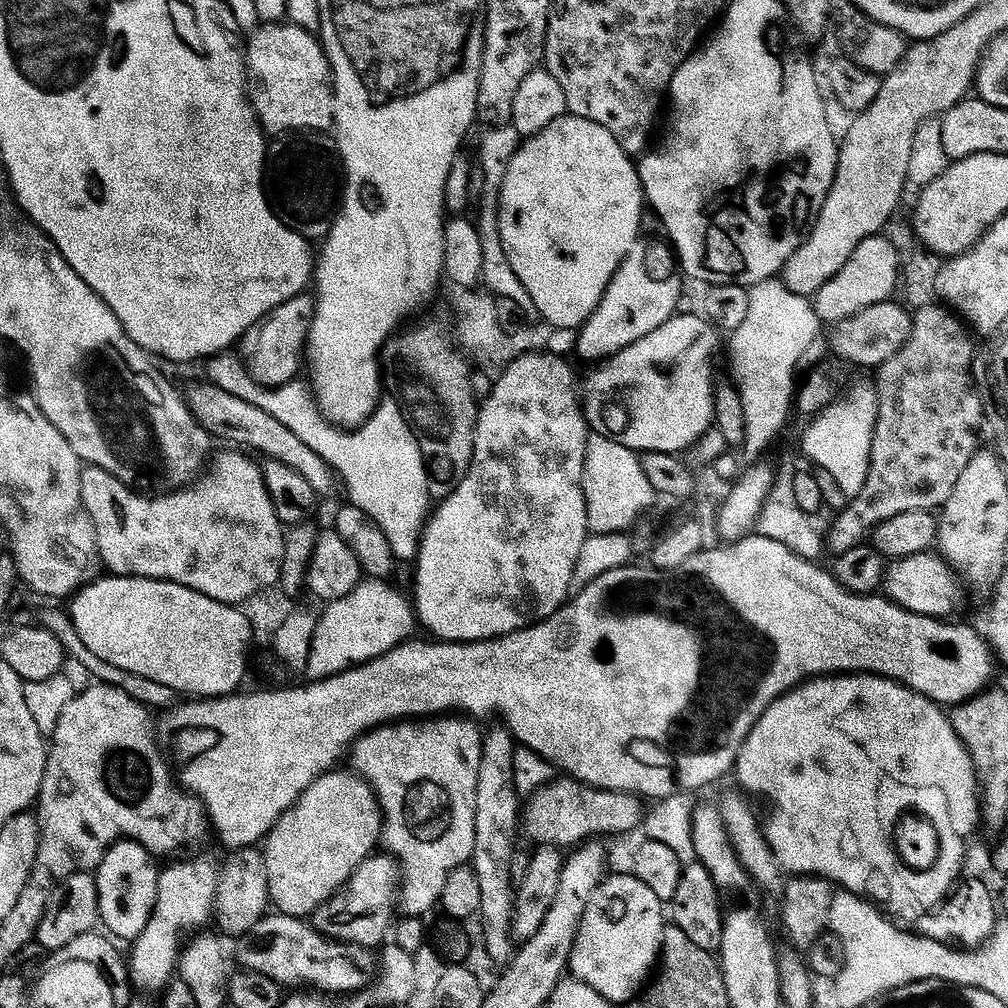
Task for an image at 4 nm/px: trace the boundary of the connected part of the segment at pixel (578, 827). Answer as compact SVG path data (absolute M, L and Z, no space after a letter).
M564 774L559 778L553 778L548 783L541 785L527 797L522 808L522 832L529 836L533 845L555 844L557 846L576 846L581 842L594 838L596 834L606 832L632 832L641 827L645 817L645 801L634 792L619 792L609 788L595 788L584 784L581 780L574 780Z

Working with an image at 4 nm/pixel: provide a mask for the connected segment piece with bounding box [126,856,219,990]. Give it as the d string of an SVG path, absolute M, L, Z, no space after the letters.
M188 856L185 860L176 860L173 859L171 862L173 864L168 864L159 869L158 875L156 877L156 901L154 902L154 906L152 907L152 913L150 914L150 918L146 922L146 926L142 930L142 934L138 934L136 939L131 941L130 948L132 948L132 957L129 955L126 960L126 967L130 973L130 984L133 989L136 988L158 988L158 990L163 989L165 985L169 983L173 979L174 973L178 968L178 961L180 959L180 950L182 947L182 939L180 940L180 931L183 930L184 924L204 924L213 919L214 909L213 904L215 902L215 894L216 894L216 884L219 881L219 871L217 861L214 862L208 856Z

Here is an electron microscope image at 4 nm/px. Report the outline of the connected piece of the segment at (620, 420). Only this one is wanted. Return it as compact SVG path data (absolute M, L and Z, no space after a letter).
M673 314L662 326L650 330L638 342L620 349L615 355L605 359L582 384L582 407L588 419L589 429L597 436L609 436L622 446L637 454L645 452L683 453L683 448L691 449L703 432L713 427L714 379L712 380L712 359L721 337L718 330L703 315L680 316Z

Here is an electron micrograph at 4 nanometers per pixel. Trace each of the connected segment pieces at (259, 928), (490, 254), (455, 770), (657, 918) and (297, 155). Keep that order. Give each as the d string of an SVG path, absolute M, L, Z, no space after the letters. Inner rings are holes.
M270 912L252 931L254 945L240 952L239 965L243 969L264 974L281 987L317 986L317 991L348 992L354 994L369 987L379 975L379 955L371 948L354 943L342 943L323 936L303 917ZM312 984L312 985L308 985Z
M510 122L489 127L485 132L488 133L480 140L480 161L478 160L478 167L482 172L482 194L478 197L480 216L475 217L478 238L482 238L482 284L492 291L493 297L505 296L518 302L518 307L532 318L537 315L536 307L530 294L526 294L526 286L518 282L518 274L510 270L510 258L506 258L506 250L502 250L502 234L498 230L498 202L502 178L506 178L506 166L510 166L510 158L520 147L522 138Z
M441 714L431 718L409 718L399 722L380 724L371 728L369 732L357 738L350 749L352 756L351 771L362 776L366 783L372 787L376 797L380 800L380 811L384 813L384 824L380 827L380 844L387 855L395 856L402 869L402 883L398 888L398 908L405 916L423 917L424 912L434 909L440 903L442 886L446 886L446 878L450 870L467 865L472 858L474 850L474 808L476 806L476 779L478 778L478 762L480 761L481 729L476 729L477 721L465 718L460 714Z
M627 871L624 872L618 873L617 876L605 875L594 890L580 919L578 934L574 938L574 946L568 959L568 968L575 979L586 982L591 988L598 990L602 998L612 1001L616 1006L633 999L645 987L660 955L660 940L664 937L666 927L666 908L658 894L654 894L654 890L646 886L646 882Z
M320 130L289 132L269 139L264 150L264 182L272 212L284 225L305 238L327 236L340 212L344 194L340 152L335 139Z

